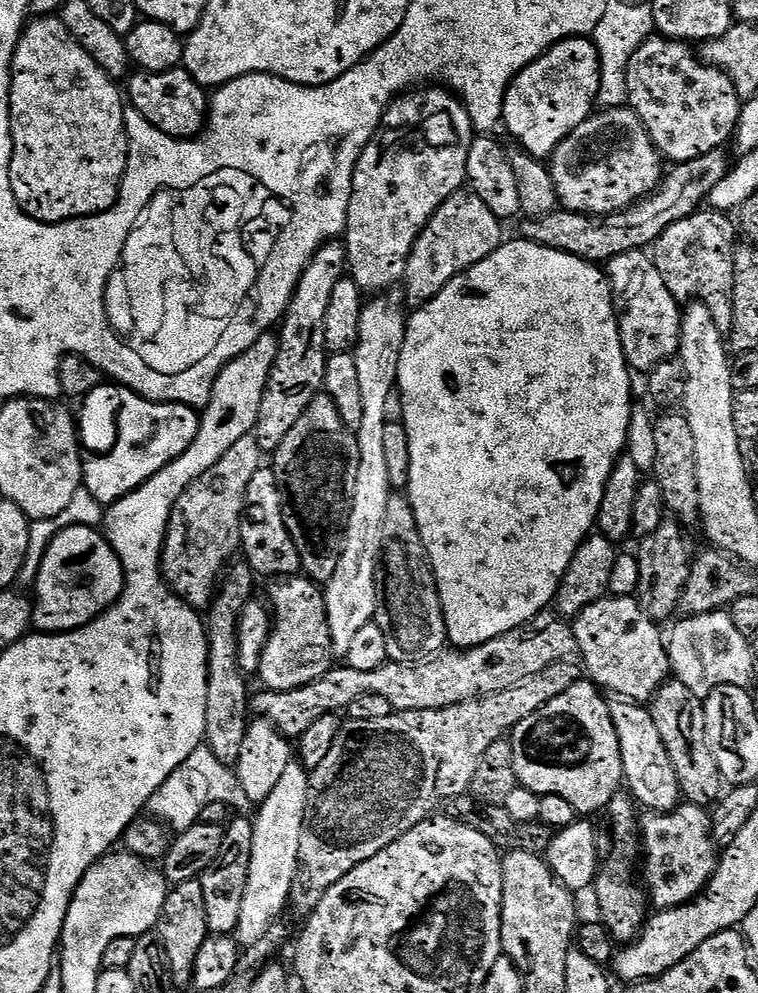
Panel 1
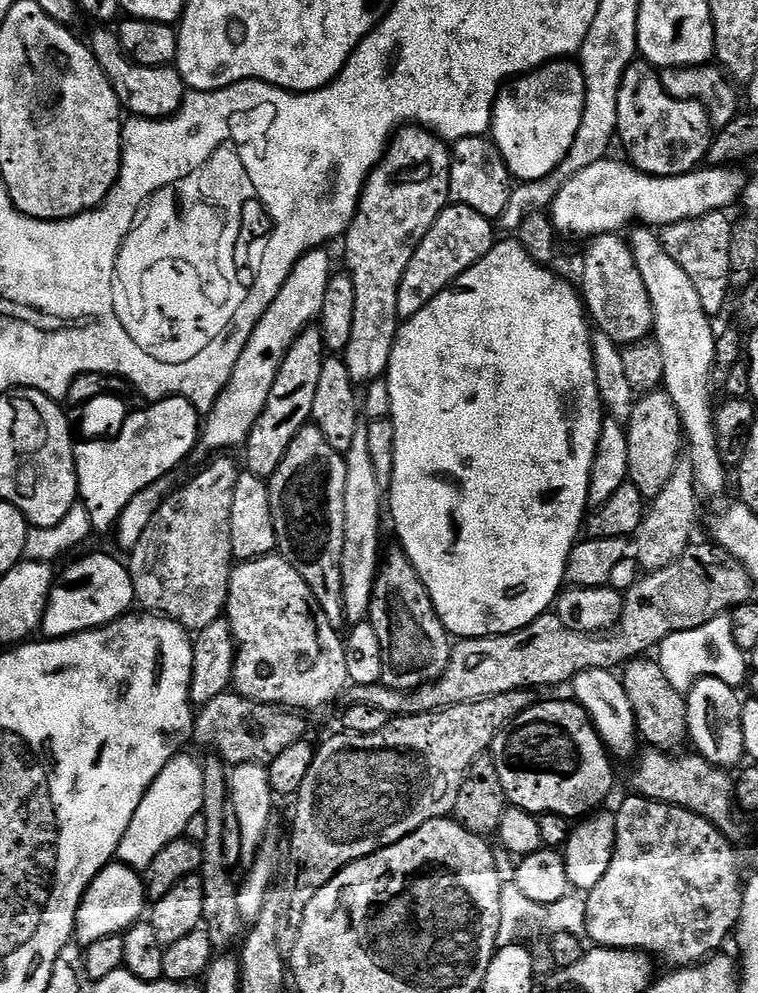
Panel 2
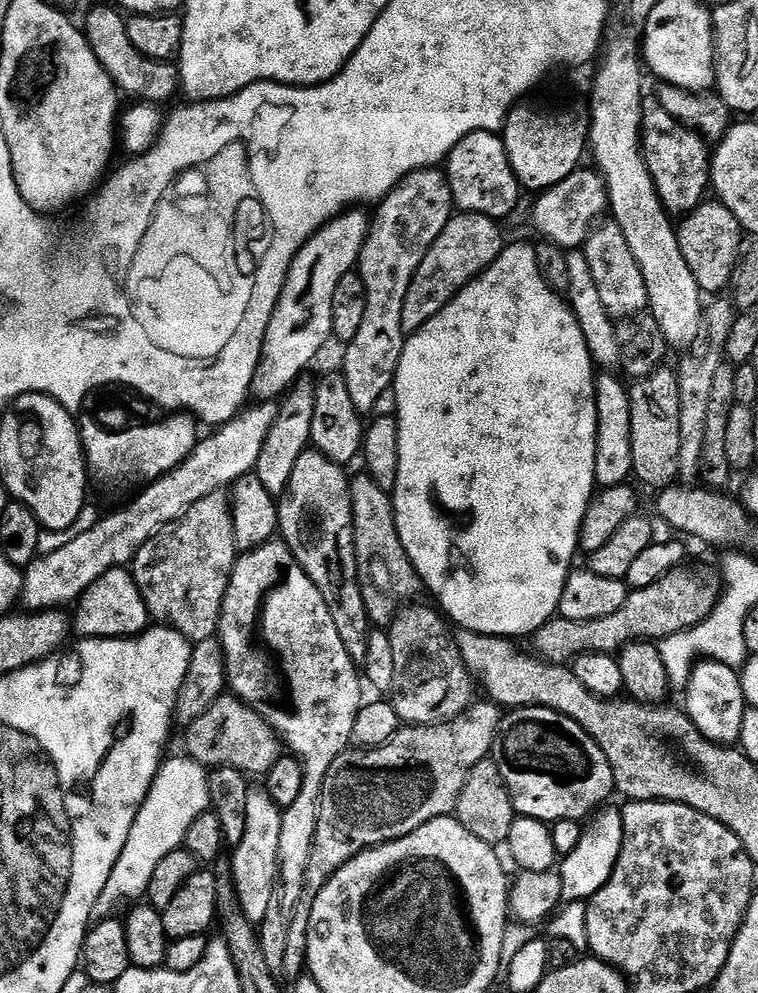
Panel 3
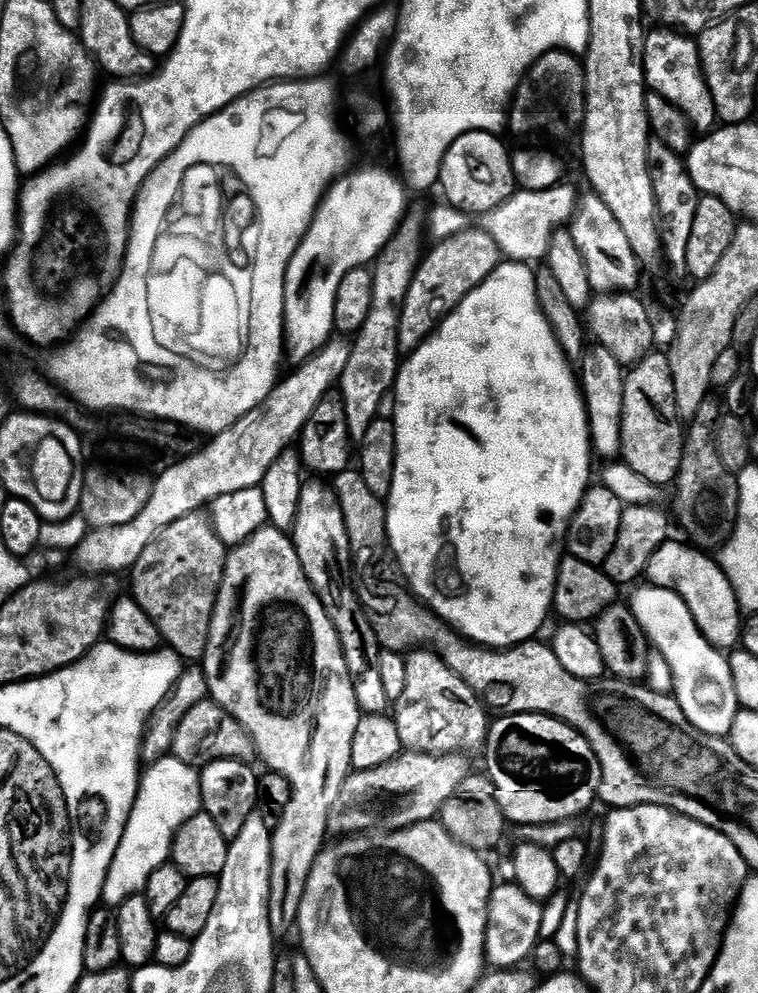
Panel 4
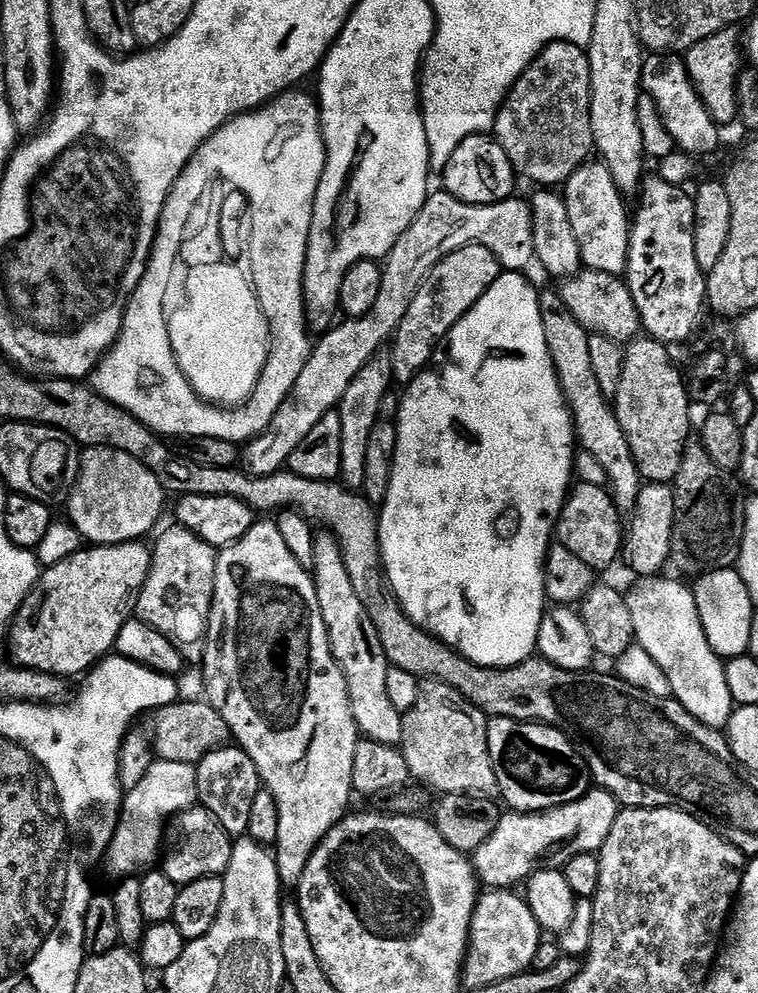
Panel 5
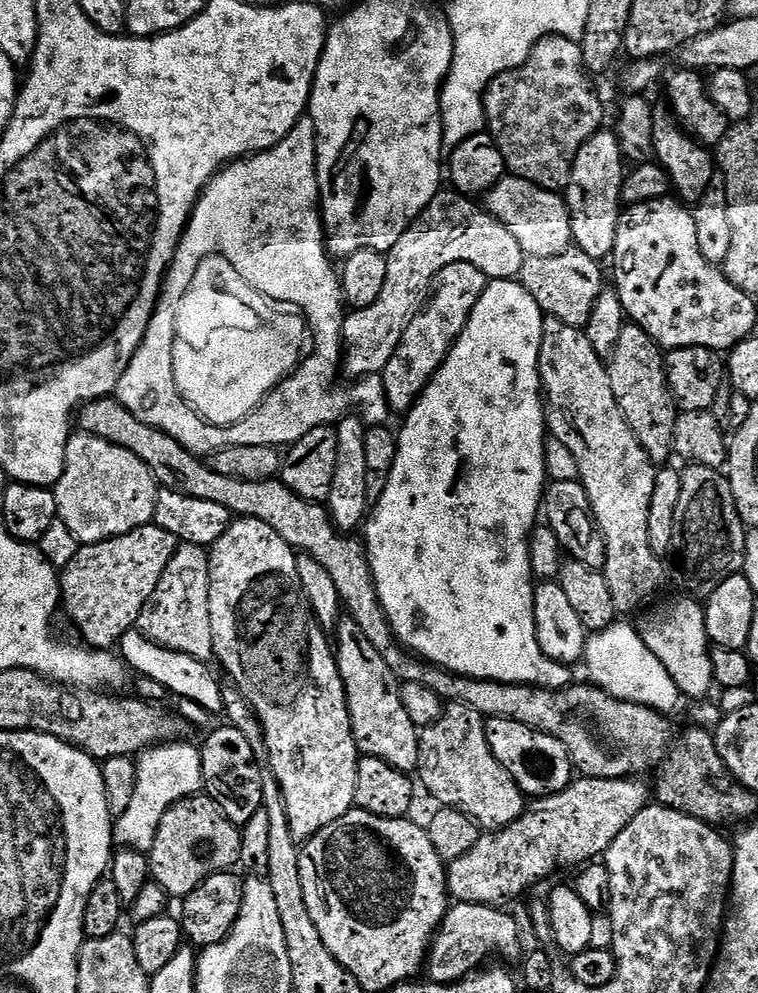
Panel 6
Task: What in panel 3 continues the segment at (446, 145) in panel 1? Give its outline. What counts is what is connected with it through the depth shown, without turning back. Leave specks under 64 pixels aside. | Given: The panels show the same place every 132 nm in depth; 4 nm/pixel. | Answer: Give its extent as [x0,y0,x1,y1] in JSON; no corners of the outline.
[342,170,454,418]

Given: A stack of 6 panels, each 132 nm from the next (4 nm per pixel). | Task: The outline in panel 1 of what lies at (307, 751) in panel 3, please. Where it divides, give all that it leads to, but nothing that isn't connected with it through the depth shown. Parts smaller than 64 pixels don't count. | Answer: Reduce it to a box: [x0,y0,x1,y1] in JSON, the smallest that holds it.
[258,578,334,692]

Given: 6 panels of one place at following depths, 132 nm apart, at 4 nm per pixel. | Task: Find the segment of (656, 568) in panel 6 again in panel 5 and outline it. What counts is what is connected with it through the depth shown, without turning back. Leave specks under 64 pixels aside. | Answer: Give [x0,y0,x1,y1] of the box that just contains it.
[540,291,642,513]

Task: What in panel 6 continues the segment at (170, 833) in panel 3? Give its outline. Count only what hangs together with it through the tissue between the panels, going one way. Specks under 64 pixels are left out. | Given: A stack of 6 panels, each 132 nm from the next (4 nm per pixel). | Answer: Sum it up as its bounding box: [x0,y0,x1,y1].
[114,742,204,853]

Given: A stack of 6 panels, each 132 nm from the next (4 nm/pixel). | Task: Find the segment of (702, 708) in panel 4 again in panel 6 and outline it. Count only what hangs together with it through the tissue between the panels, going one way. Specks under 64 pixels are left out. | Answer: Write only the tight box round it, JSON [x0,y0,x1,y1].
[638,599,714,700]

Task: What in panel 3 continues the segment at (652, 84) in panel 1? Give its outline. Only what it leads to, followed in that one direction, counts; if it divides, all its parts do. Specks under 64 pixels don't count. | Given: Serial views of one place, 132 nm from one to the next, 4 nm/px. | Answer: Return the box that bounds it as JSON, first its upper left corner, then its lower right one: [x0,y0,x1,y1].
[642,107,712,218]

